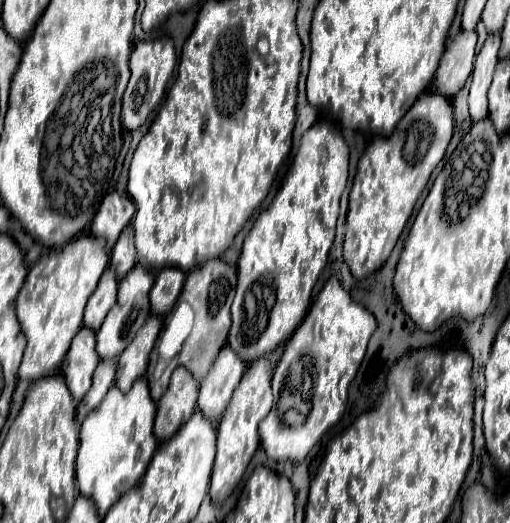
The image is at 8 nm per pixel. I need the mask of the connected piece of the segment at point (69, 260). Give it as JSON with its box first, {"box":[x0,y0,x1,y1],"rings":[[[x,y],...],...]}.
{"box":[17,235,109,381],"rings":[[[79,235],[67,247],[45,253],[31,267],[25,285],[17,295],[17,317],[23,333],[27,335],[27,349],[19,367],[19,379],[33,381],[55,375],[55,371],[61,367],[61,361],[65,359],[71,339],[83,327],[87,299],[93,295],[107,265],[109,253],[105,253],[103,239]]]}

